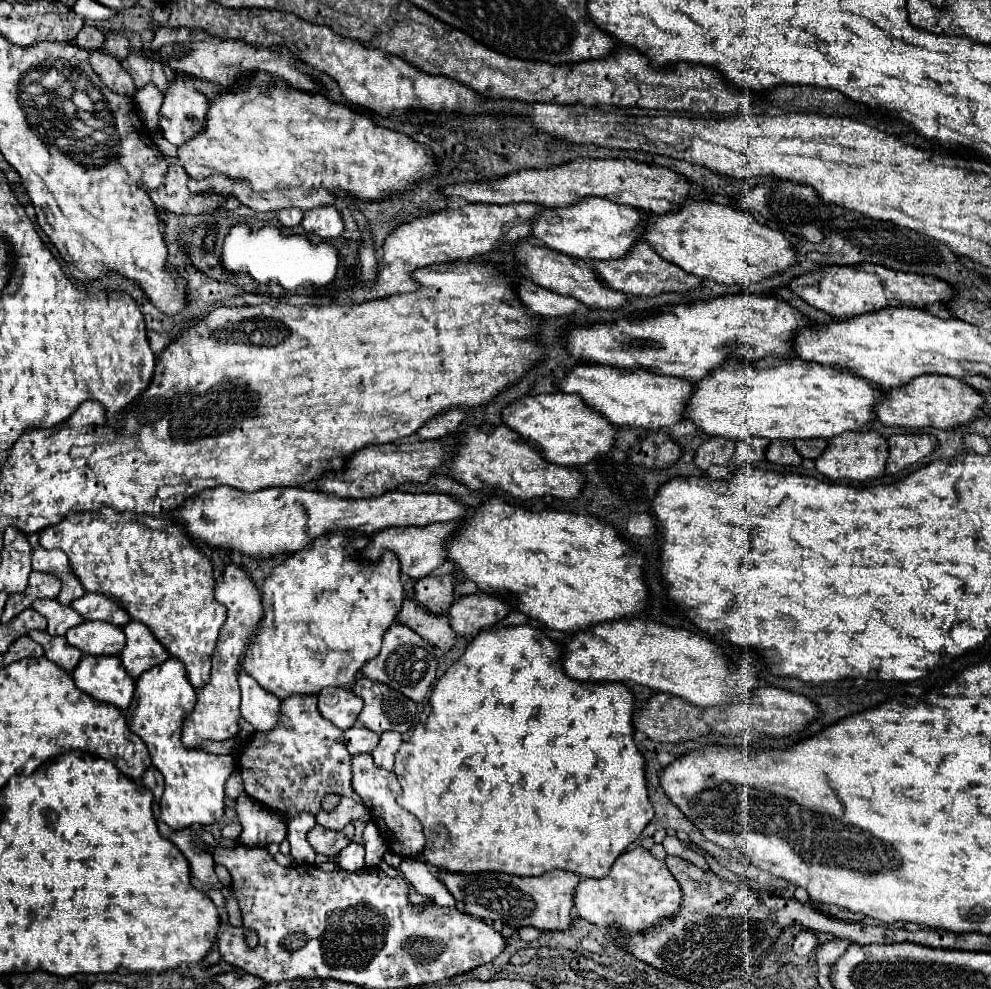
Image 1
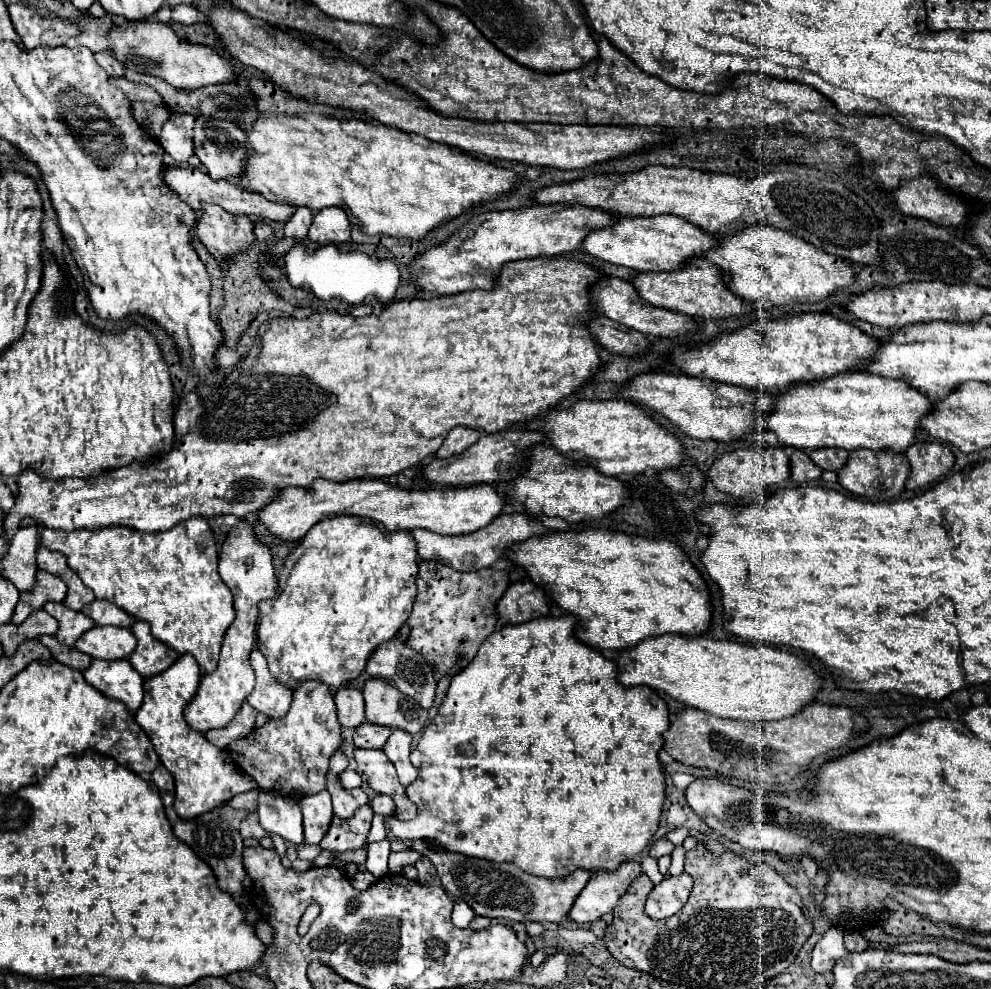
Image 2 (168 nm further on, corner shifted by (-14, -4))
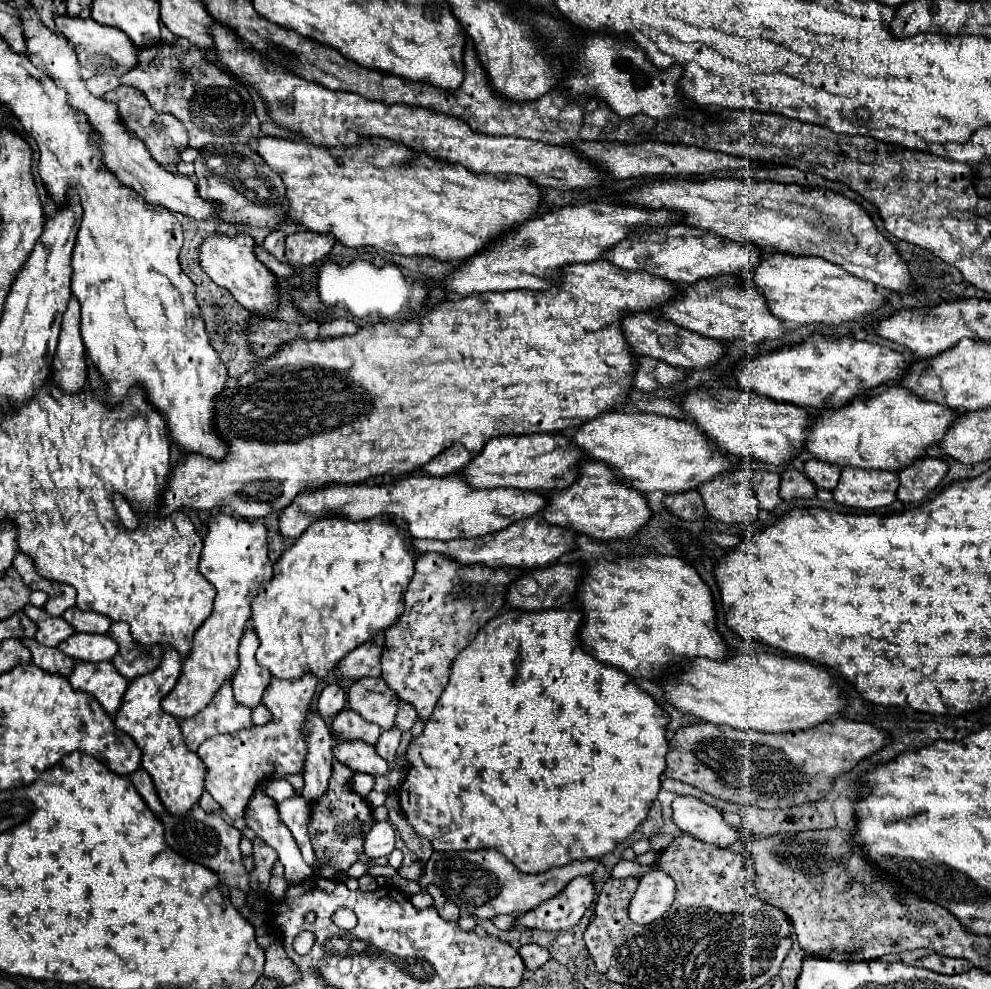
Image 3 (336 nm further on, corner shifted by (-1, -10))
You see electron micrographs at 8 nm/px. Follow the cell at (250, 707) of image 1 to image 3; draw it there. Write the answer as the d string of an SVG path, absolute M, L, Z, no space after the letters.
M247 628L247 632L241 638L239 646L239 670L235 678L231 680L235 700L247 708L257 708L263 702L263 692L271 682L271 674L267 670L259 668L255 660L255 650L259 646L259 640L255 638L255 632Z

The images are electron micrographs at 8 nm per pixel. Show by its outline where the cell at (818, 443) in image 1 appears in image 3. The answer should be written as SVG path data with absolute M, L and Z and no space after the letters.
M811 458L805 462L805 474L807 474L807 478L811 478L811 482L815 482L817 488L833 490L839 482L841 468L837 464L827 464L823 460Z

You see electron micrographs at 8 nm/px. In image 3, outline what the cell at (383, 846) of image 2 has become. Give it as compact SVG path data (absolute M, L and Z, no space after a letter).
M375 822L371 832L365 836L365 846L363 846L363 854L369 860L381 858L381 856L389 856L393 852L395 844L395 830L389 822Z

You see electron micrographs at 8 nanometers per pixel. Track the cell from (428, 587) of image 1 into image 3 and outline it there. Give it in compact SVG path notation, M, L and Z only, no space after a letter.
M421 554L415 560L415 574L405 592L405 610L399 622L385 630L381 664L385 682L401 700L415 706L423 722L449 682L453 660L503 610L507 584L519 574L519 570L491 570L489 566L455 566L451 558L439 554Z

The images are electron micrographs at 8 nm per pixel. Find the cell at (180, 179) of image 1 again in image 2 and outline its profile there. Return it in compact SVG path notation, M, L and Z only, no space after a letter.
M204 206L194 228L198 240L218 260L230 260L234 254L248 250L254 242L254 224L248 216L230 216L218 206Z

